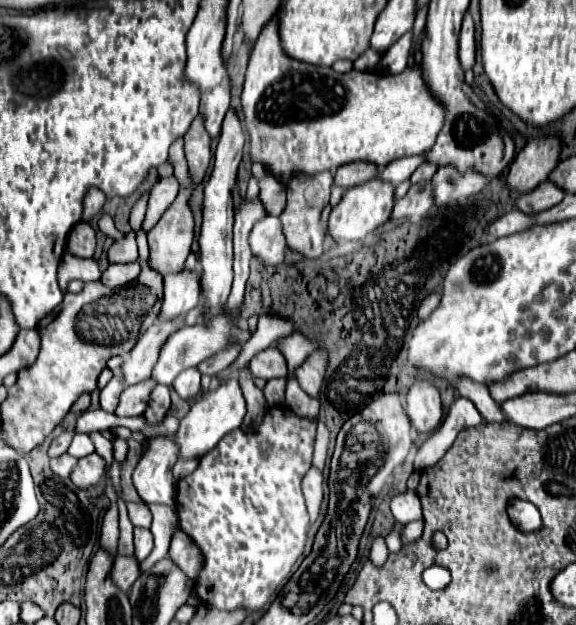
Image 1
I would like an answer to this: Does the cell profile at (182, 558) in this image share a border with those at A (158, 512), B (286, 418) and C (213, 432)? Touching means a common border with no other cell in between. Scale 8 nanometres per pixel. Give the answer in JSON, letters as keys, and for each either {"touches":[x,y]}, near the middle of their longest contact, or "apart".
{"A":{"touches":[170,541]},"B":{"touches":[197,547]},"C":"apart"}

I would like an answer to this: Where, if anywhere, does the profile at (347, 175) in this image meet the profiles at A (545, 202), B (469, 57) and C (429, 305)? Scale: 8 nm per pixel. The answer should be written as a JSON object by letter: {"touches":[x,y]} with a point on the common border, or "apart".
{"A":"apart","B":"apart","C":"apart"}

